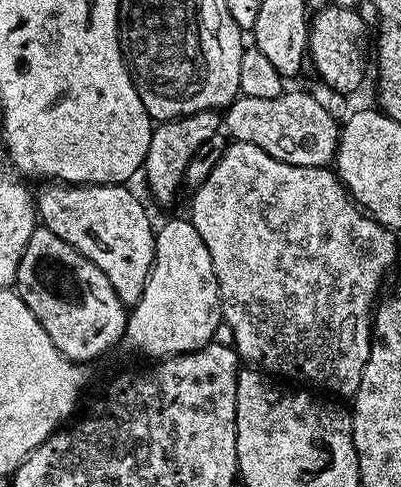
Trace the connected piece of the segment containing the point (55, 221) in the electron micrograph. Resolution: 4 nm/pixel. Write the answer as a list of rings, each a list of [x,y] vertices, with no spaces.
[[[46,184],[36,194],[36,209],[41,225],[56,232],[60,240],[72,244],[104,276],[108,276],[116,296],[122,305],[133,306],[144,296],[144,284],[154,263],[155,227],[150,227],[150,218],[142,202],[126,184]]]

